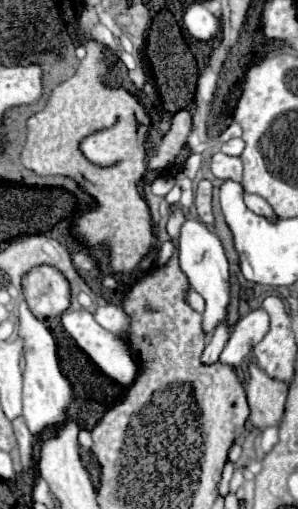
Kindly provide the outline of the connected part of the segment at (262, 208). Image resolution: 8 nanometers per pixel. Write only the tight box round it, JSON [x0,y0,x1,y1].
[244,193,278,221]

